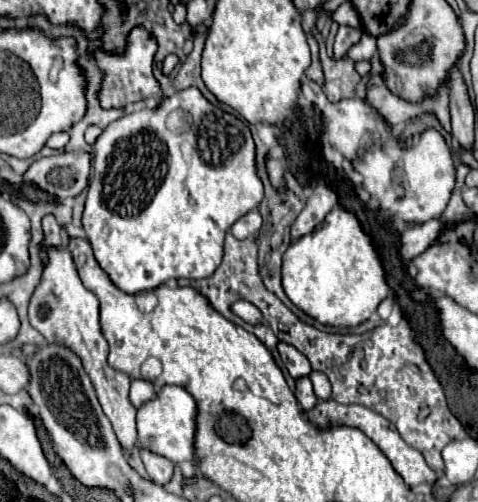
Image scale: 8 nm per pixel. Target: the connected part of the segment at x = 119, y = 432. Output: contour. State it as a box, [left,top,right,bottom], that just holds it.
[29,245,137,449]

